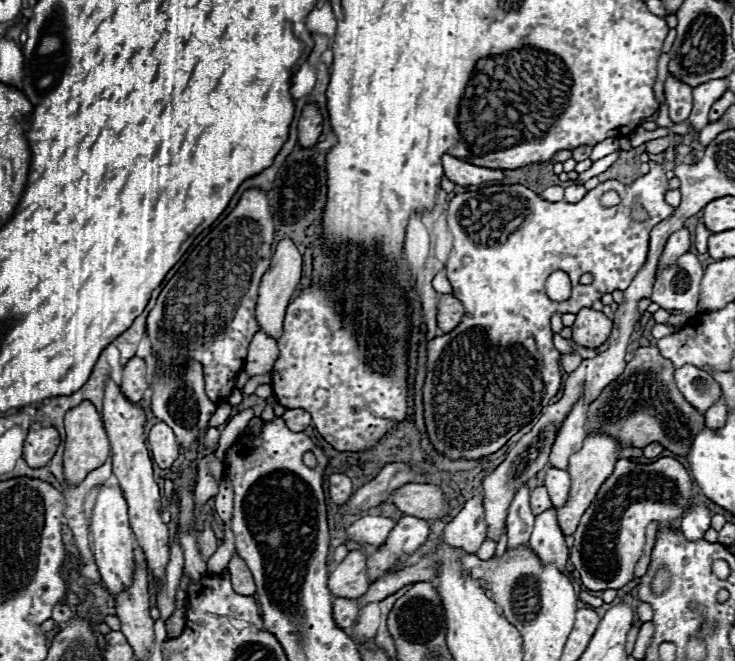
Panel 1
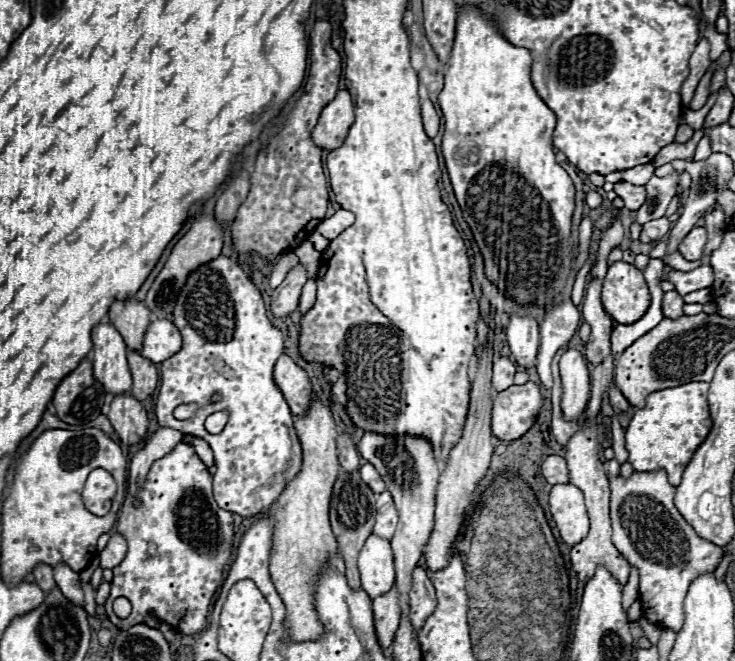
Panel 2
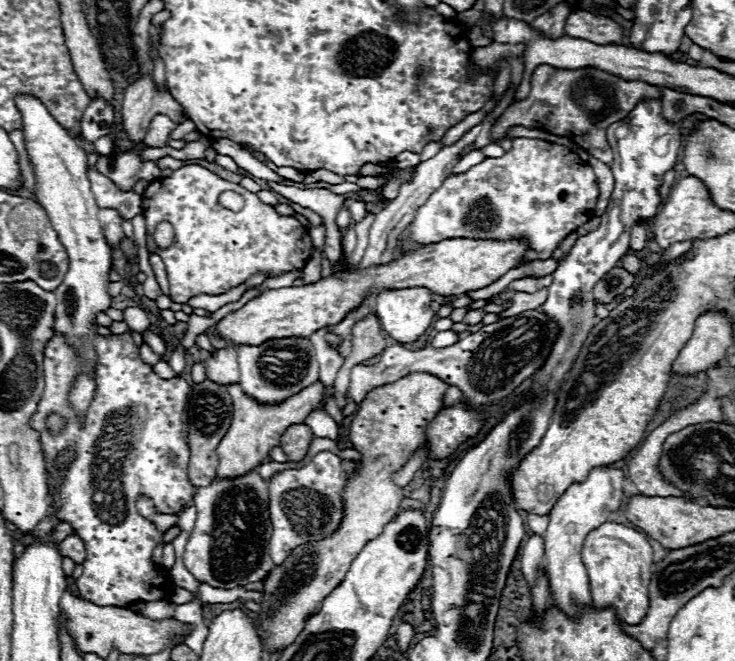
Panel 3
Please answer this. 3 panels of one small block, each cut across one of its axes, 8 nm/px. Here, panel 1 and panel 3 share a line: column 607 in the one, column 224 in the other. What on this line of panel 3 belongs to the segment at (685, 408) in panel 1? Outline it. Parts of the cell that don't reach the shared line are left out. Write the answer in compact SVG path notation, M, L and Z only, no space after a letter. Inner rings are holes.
M204 380L200 384L192 384L190 396L188 396L188 406L186 406L186 442L190 448L190 460L188 460L188 478L192 486L206 486L214 480L216 466L218 466L218 456L216 456L216 446L224 438L224 434L230 428L232 420L232 398L226 390L226 386L218 386L210 380Z

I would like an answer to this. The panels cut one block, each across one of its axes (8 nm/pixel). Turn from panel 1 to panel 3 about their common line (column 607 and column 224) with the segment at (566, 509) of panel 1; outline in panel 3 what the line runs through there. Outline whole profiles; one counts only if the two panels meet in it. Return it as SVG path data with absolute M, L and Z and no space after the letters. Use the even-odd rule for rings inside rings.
M318 380L310 388L298 392L296 396L288 398L280 406L262 406L248 398L238 384L228 386L228 392L232 396L234 412L232 412L232 424L230 430L224 434L222 442L218 444L218 468L216 468L216 478L240 478L242 474L248 474L250 470L258 468L266 458L268 452L280 444L280 436L286 432L288 426L304 422L310 410L314 410L322 398L326 388Z

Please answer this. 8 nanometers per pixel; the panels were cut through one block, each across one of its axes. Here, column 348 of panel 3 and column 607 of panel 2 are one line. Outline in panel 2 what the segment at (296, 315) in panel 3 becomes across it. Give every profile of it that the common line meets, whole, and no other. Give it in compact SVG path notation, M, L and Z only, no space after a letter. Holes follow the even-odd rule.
M614 262L604 276L602 304L616 324L640 320L650 306L650 290L642 270L626 262Z

